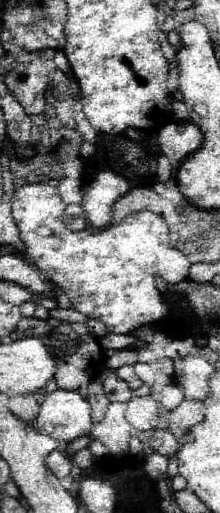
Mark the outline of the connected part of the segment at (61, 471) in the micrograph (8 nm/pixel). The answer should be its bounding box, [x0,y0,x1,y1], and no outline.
[46,450,72,478]

